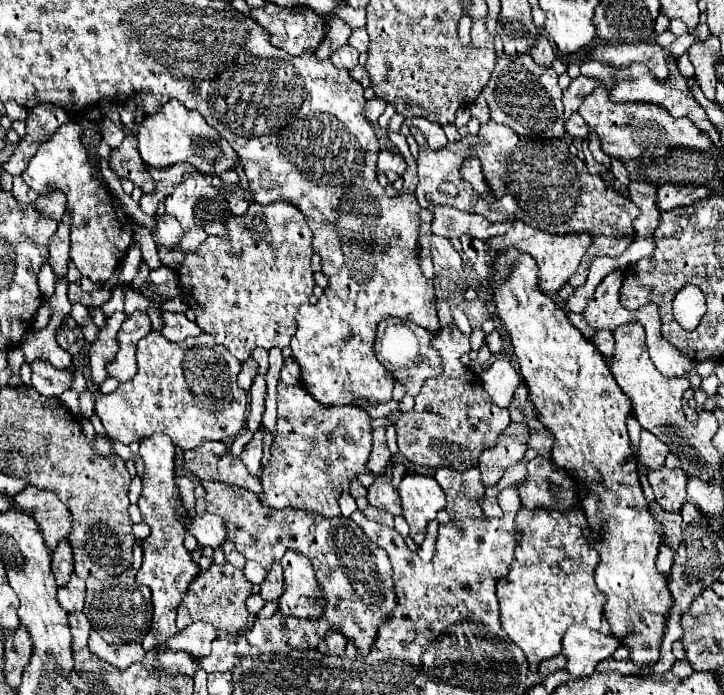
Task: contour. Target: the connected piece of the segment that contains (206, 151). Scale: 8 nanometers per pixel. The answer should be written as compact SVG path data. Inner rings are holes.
M168 100L156 114L146 116L136 138L142 160L160 170L188 162L202 174L222 176L224 172L242 166L238 152L234 152L234 148L230 148L230 144L198 112L186 110L178 100Z

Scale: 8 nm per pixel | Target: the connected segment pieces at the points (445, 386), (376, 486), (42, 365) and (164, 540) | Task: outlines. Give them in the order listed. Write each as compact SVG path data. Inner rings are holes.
M438 300L436 306L440 332L432 344L442 354L444 372L438 378L424 382L420 394L416 396L414 408L396 422L398 448L416 466L446 466L456 472L466 472L476 468L480 454L498 442L498 436L510 424L510 418L506 408L492 404L490 396L482 388L480 376L460 362L460 356L470 352L470 340L458 328L448 328L448 324L454 322L450 316L450 306L444 300Z
M377 478L370 486L370 496L368 496L372 506L386 510L394 516L402 515L401 499L397 488L385 478ZM380 494L382 494L382 504L380 504Z
M44 360L32 362L32 386L42 396L60 398L60 394L70 388L70 382L72 382L72 374L68 370L56 370Z
M154 434L140 442L140 456L144 462L144 474L142 474L144 488L138 506L142 512L142 522L150 526L150 536L142 540L144 562L136 572L136 580L138 584L146 584L152 590L152 604L154 604L152 628L142 640L142 646L145 650L154 650L158 644L162 644L166 638L178 632L174 624L176 606L180 604L194 576L200 572L200 566L192 560L190 550L186 550L184 546L184 516L188 514L188 510L180 500L180 492L174 476L176 448L172 440L168 436Z

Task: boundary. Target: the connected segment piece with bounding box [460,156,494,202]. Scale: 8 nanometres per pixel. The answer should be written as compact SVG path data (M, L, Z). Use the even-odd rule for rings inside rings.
M476 156L466 158L464 164L462 164L462 168L460 168L460 172L462 172L462 178L464 178L466 182L470 182L472 188L474 188L484 200L488 200L488 202L494 200L494 194L490 192L490 186L488 186L486 180L484 180L484 172L482 172L480 160L478 160Z

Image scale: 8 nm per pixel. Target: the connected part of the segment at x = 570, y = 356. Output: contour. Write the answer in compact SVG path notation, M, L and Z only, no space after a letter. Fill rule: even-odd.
M514 248L502 250L490 264L490 272L490 290L494 296L496 312L512 338L512 346L520 362L520 374L526 386L530 388L532 402L538 410L538 420L554 434L552 462L554 466L572 474L578 482L586 484L592 492L590 496L582 498L582 508L586 512L590 528L600 530L594 548L600 556L596 568L596 584L600 592L606 594L604 616L610 622L612 634L622 642L624 648L630 650L630 660L642 672L648 672L658 662L666 618L674 606L674 598L670 596L670 590L666 586L666 576L656 568L662 532L658 532L658 522L650 514L648 500L642 494L638 468L632 456L630 436L626 430L626 418L634 412L632 400L618 388L606 364L606 358L594 348L594 344L588 338L582 336L578 328L570 324L558 302L552 296L542 294L542 290L538 288L536 260L530 254L518 252ZM500 272L508 272L508 276L502 280Z

